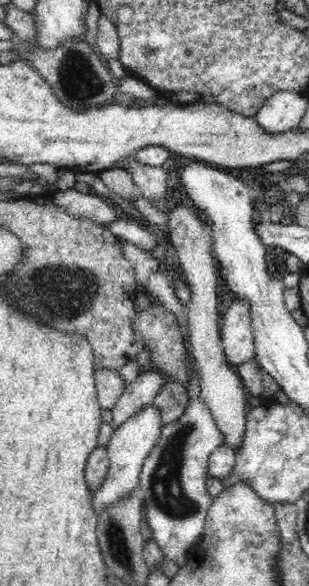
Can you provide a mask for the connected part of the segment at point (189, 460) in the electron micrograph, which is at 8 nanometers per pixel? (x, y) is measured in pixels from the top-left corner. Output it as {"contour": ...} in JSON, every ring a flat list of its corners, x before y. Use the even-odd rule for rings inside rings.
{"contour":[[194,380,190,384,188,394,188,406,180,418,176,421,164,425,161,429,161,434,154,449,146,458,140,474,140,493,147,506,146,520,150,530,152,531,153,539,158,547,162,549,164,555,173,561,178,568,186,566,187,559,191,548,194,546,197,538,204,532,207,514,209,513,212,498,206,493,206,480,208,470,209,457,218,448,226,445,224,435,218,429,212,412,200,400,200,390,194,386]]}

